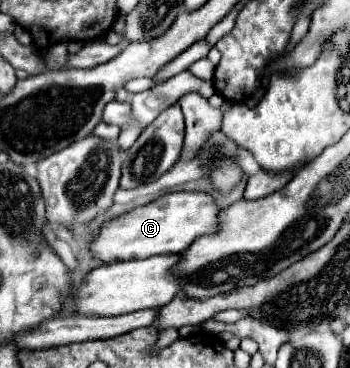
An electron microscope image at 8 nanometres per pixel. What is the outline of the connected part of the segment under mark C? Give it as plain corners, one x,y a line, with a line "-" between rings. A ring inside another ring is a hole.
179,191
167,193
157,201
137,207
117,219
103,223
91,243
91,253
101,263
145,259
153,255
183,253
197,237
215,233
219,229
219,207
213,197
203,191

